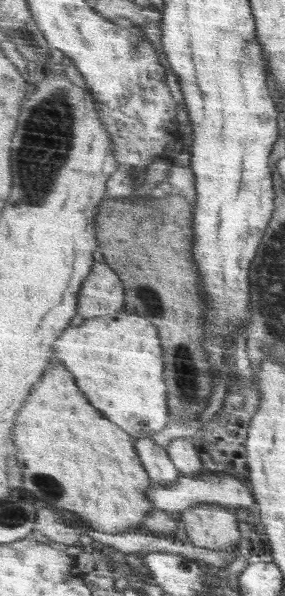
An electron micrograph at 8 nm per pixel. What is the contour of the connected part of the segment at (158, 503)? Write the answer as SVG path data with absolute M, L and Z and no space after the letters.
M206 472L198 477L182 475L176 483L172 485L155 485L152 488L152 502L159 510L180 515L182 511L196 507L203 503L215 503L230 508L253 506L259 503L256 499L253 487L247 479L241 476L230 475L229 473Z

